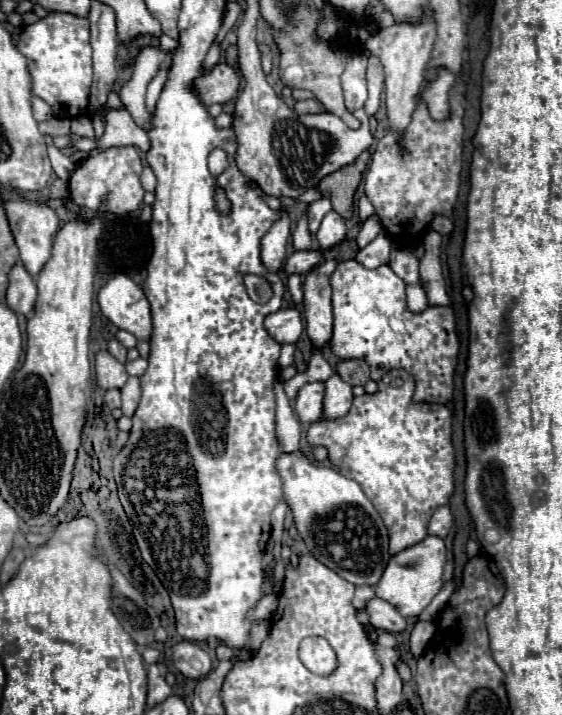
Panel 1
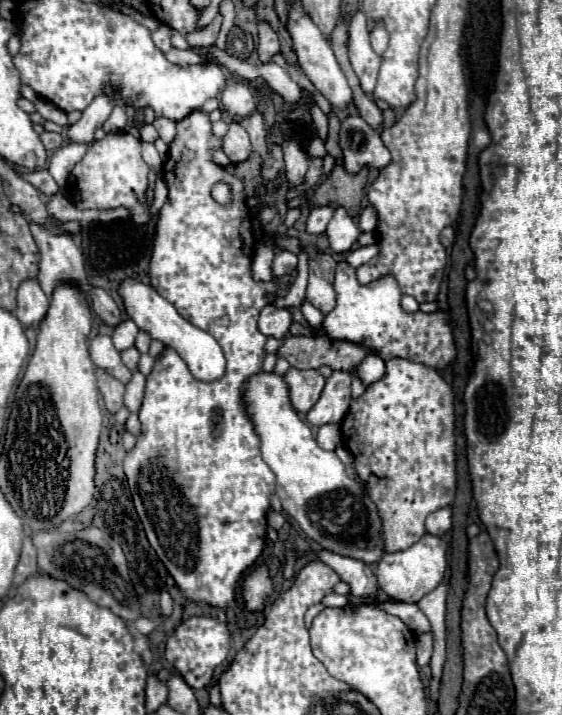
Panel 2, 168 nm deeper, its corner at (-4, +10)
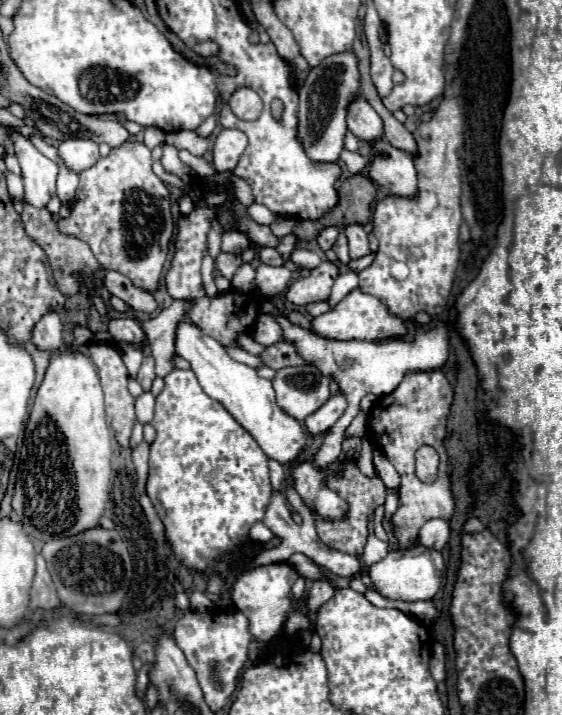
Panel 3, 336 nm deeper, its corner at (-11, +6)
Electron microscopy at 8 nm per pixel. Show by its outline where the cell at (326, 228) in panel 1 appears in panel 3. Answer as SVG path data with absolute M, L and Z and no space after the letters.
M348 225L348 227L344 227L344 235L348 237L350 259L358 259L358 257L370 253L368 235L366 235L366 231L362 229L362 225Z

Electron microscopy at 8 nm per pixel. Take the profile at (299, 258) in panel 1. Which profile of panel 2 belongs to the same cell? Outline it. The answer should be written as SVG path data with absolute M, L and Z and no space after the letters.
M279 251L275 253L273 259L273 277L283 277L283 275L291 275L297 269L297 255L289 253L289 251Z

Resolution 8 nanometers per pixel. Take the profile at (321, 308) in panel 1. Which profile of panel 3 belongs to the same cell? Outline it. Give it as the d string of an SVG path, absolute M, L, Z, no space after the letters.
M322 261L316 269L312 269L310 277L292 281L286 299L294 305L308 305L314 301L328 301L330 289L340 275L340 269L332 261Z

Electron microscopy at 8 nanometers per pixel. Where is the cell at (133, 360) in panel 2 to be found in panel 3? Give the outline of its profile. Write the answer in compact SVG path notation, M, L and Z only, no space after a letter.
M146 355L144 361L142 361L142 367L140 367L138 375L136 375L136 379L138 379L138 383L142 385L142 389L148 391L150 385L152 385L152 379L154 379L154 377L156 377L156 373L154 373L154 361L152 361L150 355Z

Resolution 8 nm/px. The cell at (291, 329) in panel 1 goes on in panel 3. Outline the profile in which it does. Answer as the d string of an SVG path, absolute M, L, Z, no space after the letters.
M262 313L256 319L256 325L252 327L252 339L262 345L274 345L274 343L282 341L282 329L280 329L280 323L276 321L276 317Z

